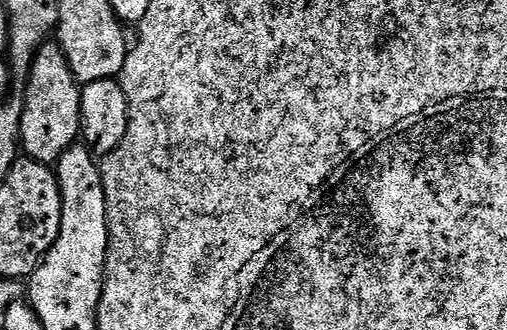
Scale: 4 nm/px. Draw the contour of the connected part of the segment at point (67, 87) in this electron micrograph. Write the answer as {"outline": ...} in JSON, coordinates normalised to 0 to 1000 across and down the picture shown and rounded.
{"outline":[[[95,127],[77,148],[49,264],[53,279],[45,291],[41,448],[59,482],[97,503],[150,433],[162,391],[160,267],[114,130]]]}

